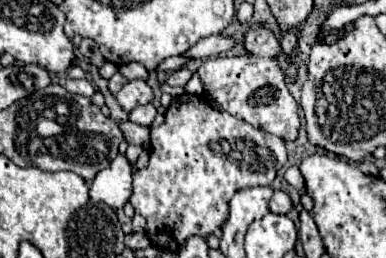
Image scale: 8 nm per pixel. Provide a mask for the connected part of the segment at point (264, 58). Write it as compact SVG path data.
M254 23L244 31L242 47L246 55L206 59L198 67L204 91L230 115L248 121L256 129L264 129L272 135L278 135L284 141L296 141L300 129L298 103L290 95L284 81L284 73L278 63L280 41L276 39L272 29L262 23Z

